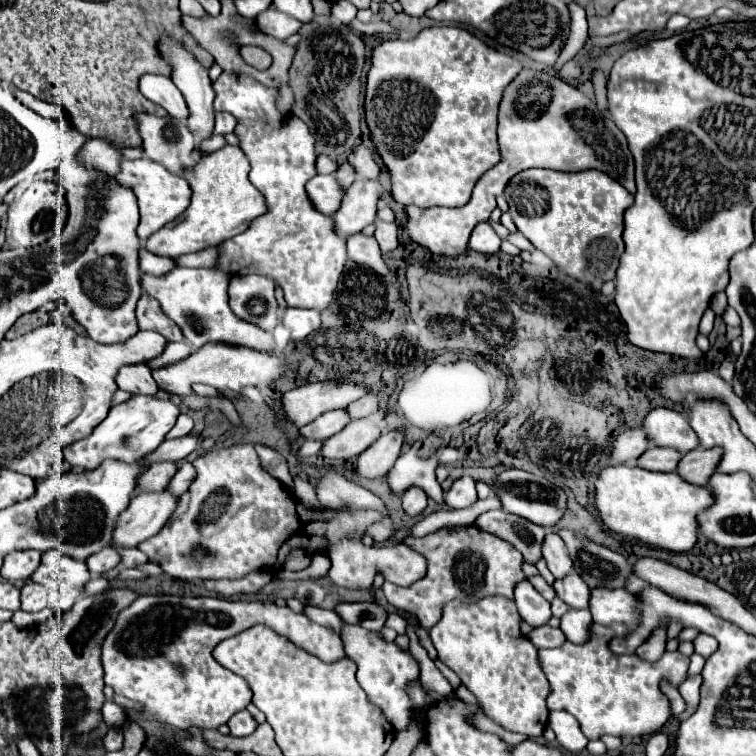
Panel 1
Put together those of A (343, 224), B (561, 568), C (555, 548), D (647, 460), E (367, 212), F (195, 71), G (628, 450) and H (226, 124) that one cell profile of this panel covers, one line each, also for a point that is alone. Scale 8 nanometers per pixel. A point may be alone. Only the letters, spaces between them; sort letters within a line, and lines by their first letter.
A E
B C
D
F
G
H

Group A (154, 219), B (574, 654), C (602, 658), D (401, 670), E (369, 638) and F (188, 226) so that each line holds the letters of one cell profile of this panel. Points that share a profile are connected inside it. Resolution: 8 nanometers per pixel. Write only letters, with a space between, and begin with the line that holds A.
A
B C
D E
F

